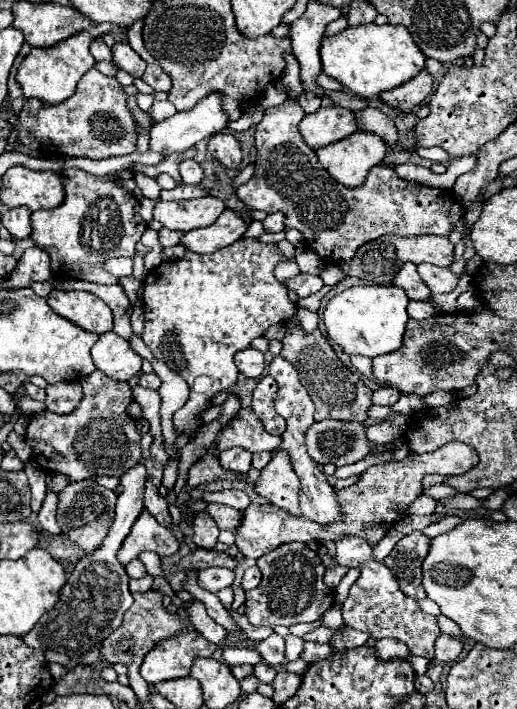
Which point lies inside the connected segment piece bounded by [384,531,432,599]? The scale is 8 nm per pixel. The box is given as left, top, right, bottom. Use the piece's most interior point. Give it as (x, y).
(405, 561)

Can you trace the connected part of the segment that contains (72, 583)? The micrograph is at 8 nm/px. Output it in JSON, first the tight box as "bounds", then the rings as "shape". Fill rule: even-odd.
{"bounds":[22,463,146,665],"shape":[[[144,463],[134,465],[120,477],[122,493],[118,495],[116,503],[116,517],[112,523],[112,529],[108,531],[108,537],[104,539],[104,545],[78,561],[72,575],[68,577],[68,583],[62,589],[60,601],[52,613],[46,613],[40,619],[40,625],[32,629],[32,633],[24,635],[22,639],[26,645],[42,647],[42,649],[54,649],[60,653],[66,653],[72,661],[82,665],[98,665],[100,663],[100,651],[102,641],[116,631],[116,627],[122,623],[124,611],[132,605],[132,593],[128,589],[128,573],[118,563],[116,551],[120,549],[122,541],[130,533],[132,525],[136,523],[138,515],[144,509],[144,485],[146,485],[146,467]]]}

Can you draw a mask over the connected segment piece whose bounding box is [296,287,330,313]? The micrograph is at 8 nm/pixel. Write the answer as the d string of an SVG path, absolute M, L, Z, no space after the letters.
M322 287L320 289L320 293L314 293L312 297L306 297L306 299L298 299L298 307L304 307L304 309L308 309L308 311L312 311L312 313L316 313L318 309L320 309L320 299L326 295L330 291L330 287Z

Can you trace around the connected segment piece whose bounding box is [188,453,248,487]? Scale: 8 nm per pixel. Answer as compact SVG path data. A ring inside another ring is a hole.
M206 455L202 459L198 459L190 471L188 471L188 485L190 487L198 487L198 485L206 485L210 483L210 479L228 479L228 481L246 481L248 479L248 473L234 473L234 471L228 471L220 465L218 457L214 455Z

